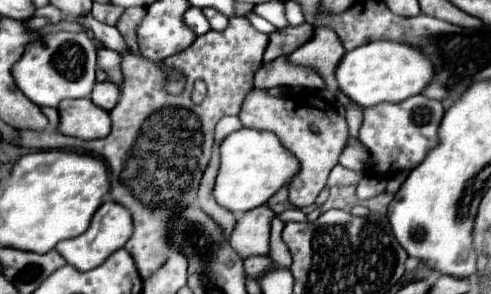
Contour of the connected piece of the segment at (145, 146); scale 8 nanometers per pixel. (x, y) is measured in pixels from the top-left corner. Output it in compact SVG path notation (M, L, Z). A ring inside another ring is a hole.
M232 16L230 24L224 32L210 30L210 32L198 36L186 50L164 60L164 66L168 72L170 70L178 72L186 80L186 86L180 94L170 94L166 90L168 72L154 68L154 62L130 52L122 58L124 86L122 86L122 96L120 96L118 104L110 110L112 132L106 138L82 142L76 138L62 136L60 132L54 132L54 130L46 130L46 132L22 130L18 144L26 146L26 148L34 148L34 150L74 150L74 148L78 148L78 150L92 152L92 154L104 158L104 162L110 166L110 198L114 202L130 208L130 214L132 214L134 232L124 248L136 260L140 276L146 278L164 264L164 260L168 256L166 222L174 212L178 212L178 208L184 208L186 204L194 204L202 172L210 160L210 152L212 152L212 144L214 144L214 126L222 116L240 112L246 94L254 88L254 74L262 66L262 56L264 56L266 46L268 46L268 34L258 32L246 20L246 16ZM196 80L204 80L208 86L206 100L198 106L192 104L192 100L190 100L192 84Z

